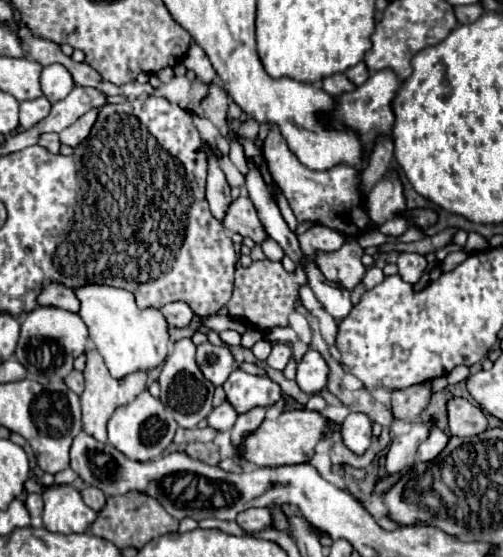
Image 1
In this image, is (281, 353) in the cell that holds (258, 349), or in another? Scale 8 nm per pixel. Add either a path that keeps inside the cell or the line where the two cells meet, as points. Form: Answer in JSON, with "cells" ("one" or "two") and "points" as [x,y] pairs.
{"cells":"two","points":[[265,362],[267,360],[267,357],[269,356],[269,353],[271,353],[272,344]]}

